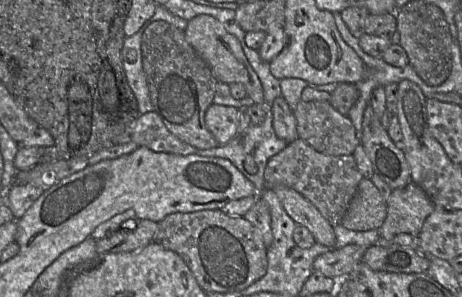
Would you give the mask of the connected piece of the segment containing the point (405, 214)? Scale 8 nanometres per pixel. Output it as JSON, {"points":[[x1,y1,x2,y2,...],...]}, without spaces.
{"points":[[414,182,392,190,386,206,386,218,378,229,380,237,386,240,392,240,398,234,418,235,425,220,436,208]]}

